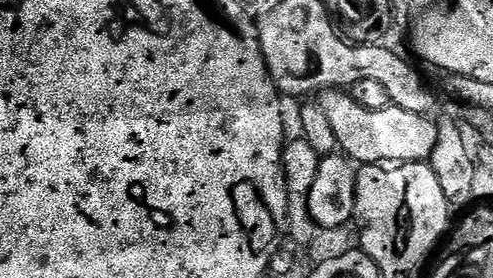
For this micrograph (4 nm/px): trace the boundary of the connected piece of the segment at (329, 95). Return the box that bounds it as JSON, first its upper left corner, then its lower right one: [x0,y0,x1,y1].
[319,89,438,165]

